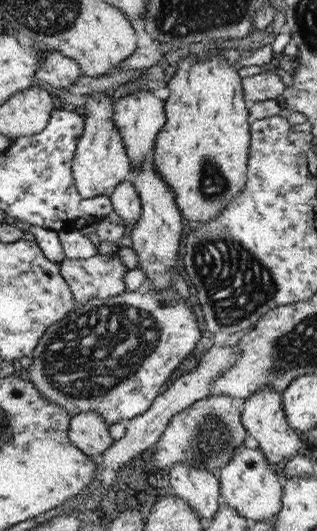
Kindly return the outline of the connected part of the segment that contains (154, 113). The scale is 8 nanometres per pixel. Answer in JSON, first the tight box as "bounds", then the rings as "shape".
{"bounds":[112,90,165,169],"shape":[[[137,90],[129,96],[123,96],[123,98],[115,100],[112,120],[120,132],[121,139],[124,140],[124,145],[127,147],[133,169],[138,169],[139,165],[143,165],[149,150],[156,146],[155,138],[159,137],[159,130],[162,130],[163,124],[165,124],[165,112],[163,100],[159,100],[159,97],[153,94],[151,90]]]}

